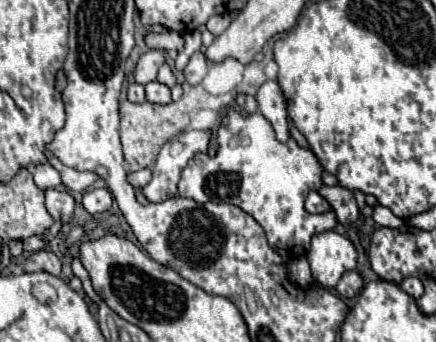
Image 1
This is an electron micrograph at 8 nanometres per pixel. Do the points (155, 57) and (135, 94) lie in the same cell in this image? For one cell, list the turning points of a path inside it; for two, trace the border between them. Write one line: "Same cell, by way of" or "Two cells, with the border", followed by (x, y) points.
Two cells, with the border (131, 73), (134, 77), (134, 80), (138, 84), (141, 84), (145, 87)

